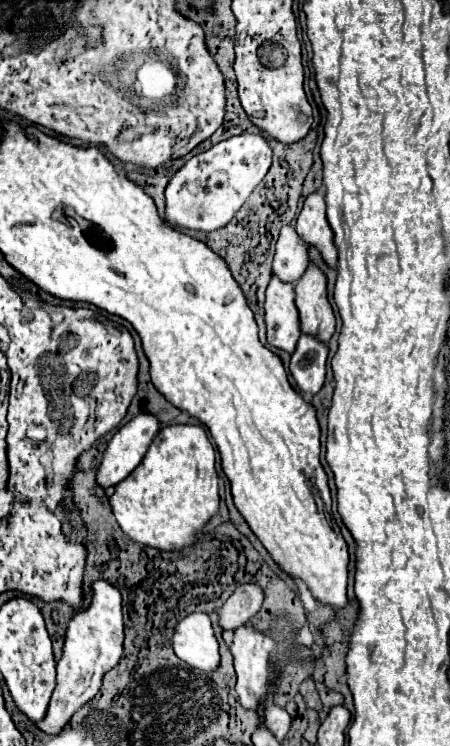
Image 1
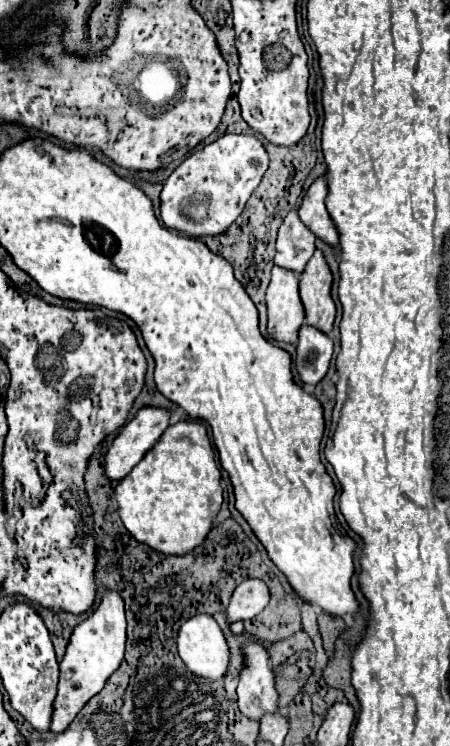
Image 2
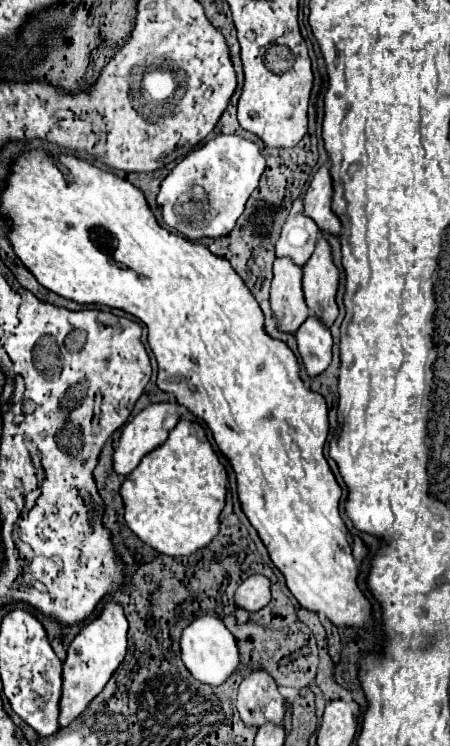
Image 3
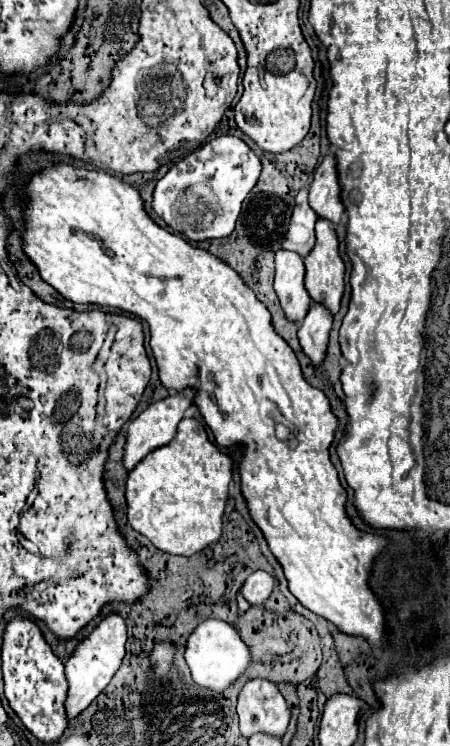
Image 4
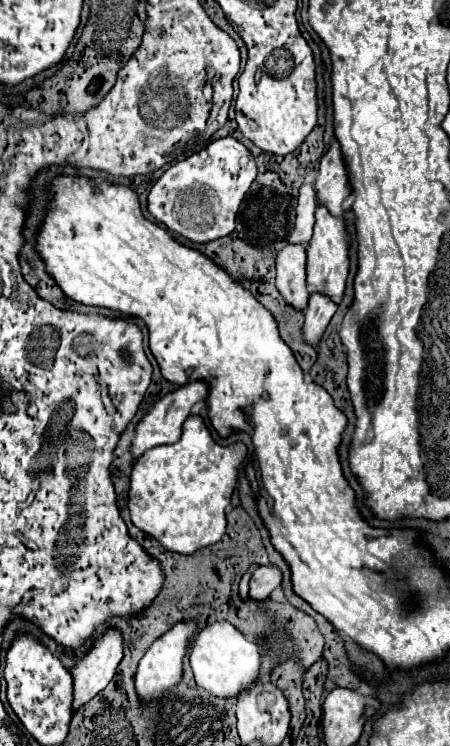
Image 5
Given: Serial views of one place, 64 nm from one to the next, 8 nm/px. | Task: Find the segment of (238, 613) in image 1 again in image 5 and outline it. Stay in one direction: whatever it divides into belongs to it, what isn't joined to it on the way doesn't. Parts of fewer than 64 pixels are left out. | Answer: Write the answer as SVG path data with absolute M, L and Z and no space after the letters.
M260 566L250 576L250 592L248 596L256 602L266 600L274 588L278 588L282 582L282 574L274 566Z

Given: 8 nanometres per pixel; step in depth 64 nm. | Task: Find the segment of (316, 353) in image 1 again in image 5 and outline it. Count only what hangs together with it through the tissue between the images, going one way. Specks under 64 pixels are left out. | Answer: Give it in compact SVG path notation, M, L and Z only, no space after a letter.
M316 292L310 296L308 308L304 310L306 322L304 322L304 328L302 328L302 336L304 336L304 342L308 346L312 346L314 350L318 348L322 334L324 334L326 326L330 324L334 312L336 312L336 304L330 298L320 296Z

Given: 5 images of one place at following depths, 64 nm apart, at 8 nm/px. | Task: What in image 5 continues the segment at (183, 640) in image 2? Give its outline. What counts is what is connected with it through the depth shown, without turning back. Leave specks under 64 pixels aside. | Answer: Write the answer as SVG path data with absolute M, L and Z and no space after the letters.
M220 620L206 624L198 630L190 646L190 666L194 672L194 680L200 688L208 690L214 696L236 696L258 682L260 670L260 646L248 638L240 630L236 630L230 622Z

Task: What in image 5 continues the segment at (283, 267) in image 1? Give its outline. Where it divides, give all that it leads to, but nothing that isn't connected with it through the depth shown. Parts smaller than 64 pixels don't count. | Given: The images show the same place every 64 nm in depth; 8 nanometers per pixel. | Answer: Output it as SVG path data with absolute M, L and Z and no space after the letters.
M312 182L304 184L298 194L298 206L296 206L296 222L290 232L288 242L290 244L308 244L312 238L314 228L314 212L316 212L316 194L312 188Z

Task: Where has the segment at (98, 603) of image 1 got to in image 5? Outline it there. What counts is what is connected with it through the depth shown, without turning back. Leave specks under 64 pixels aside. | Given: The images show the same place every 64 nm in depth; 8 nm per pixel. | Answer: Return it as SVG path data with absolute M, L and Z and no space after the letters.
M106 628L80 660L70 668L74 680L72 710L76 712L86 700L92 700L112 680L124 656L124 638L118 628Z

